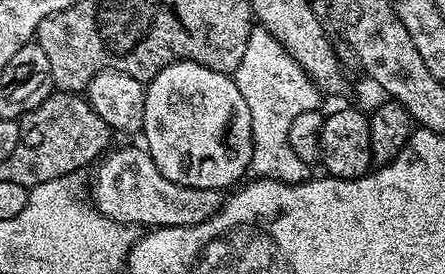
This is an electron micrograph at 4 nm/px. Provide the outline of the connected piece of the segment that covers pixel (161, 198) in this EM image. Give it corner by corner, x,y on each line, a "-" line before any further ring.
140,146
115,150
95,167
96,179
92,182
90,195
96,209
110,220
124,222
133,228
193,226
202,224
202,220
210,220
210,216
224,207
226,194
223,189
183,187
168,180
155,166
147,150

